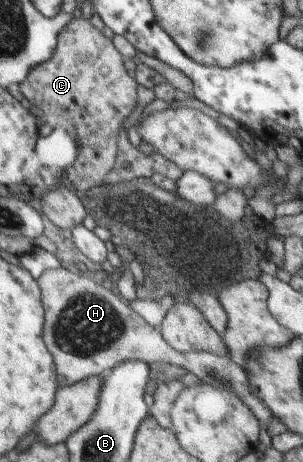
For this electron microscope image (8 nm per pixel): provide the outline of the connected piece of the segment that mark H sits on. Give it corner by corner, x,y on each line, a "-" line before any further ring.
64,266
58,270
46,270
38,278
42,304
46,310
44,344
54,358
58,384
72,386
90,376
101,376
126,360
142,360
148,366
181,366
193,379
216,386
224,392
236,394
258,418
262,427
270,424
274,414
252,392
248,374
230,356
222,357
209,352
178,352
164,340
158,327
153,327
138,315
117,292
105,288
98,281
76,274

